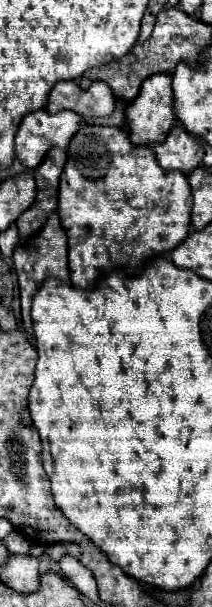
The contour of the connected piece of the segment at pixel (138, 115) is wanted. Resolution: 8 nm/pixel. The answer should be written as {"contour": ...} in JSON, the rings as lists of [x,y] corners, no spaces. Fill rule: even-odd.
{"contour":[[[154,74],[142,82],[140,94],[126,108],[130,138],[136,144],[164,142],[176,114],[170,74]]]}

